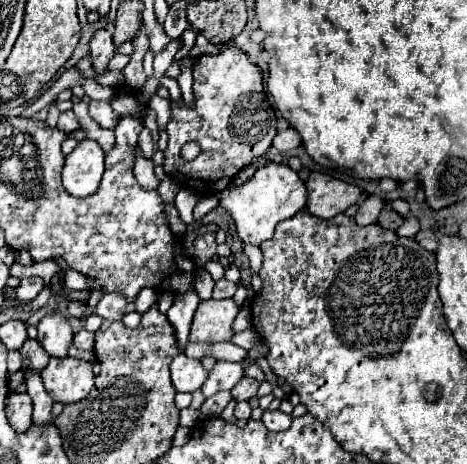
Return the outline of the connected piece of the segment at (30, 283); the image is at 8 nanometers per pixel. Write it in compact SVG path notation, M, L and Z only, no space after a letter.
M32 276L32 278L24 278L20 280L20 286L16 288L16 296L18 300L22 302L28 302L28 300L34 300L44 288L44 280L40 276Z

